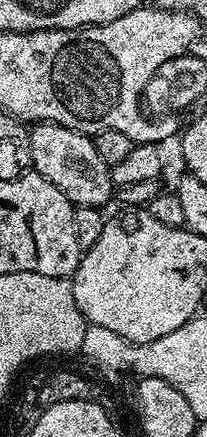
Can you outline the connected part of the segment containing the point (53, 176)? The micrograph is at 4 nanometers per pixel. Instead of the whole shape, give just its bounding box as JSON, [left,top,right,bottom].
[29,122,115,209]

